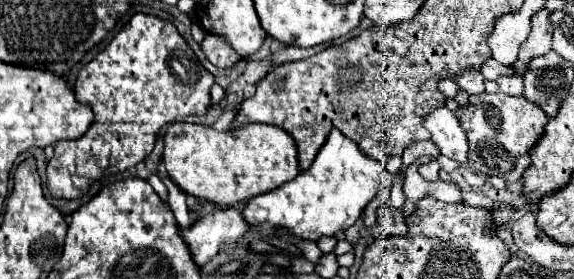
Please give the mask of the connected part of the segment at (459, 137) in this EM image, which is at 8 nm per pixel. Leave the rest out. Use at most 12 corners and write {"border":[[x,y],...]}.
{"border":[[446,107],[426,117],[432,141],[458,163],[468,159],[466,133]]}

